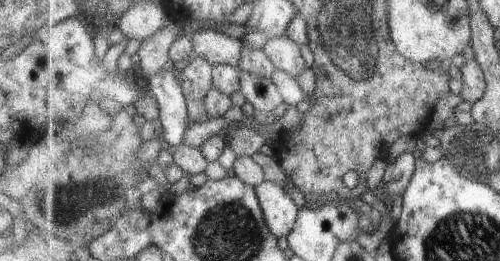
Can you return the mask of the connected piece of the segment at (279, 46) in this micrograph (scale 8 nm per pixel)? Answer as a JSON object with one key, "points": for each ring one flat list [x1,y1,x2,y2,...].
{"points":[[288,36,272,38,265,45,264,51,274,61,277,69,290,73,294,78,308,69,308,61,300,51,300,44]]}

